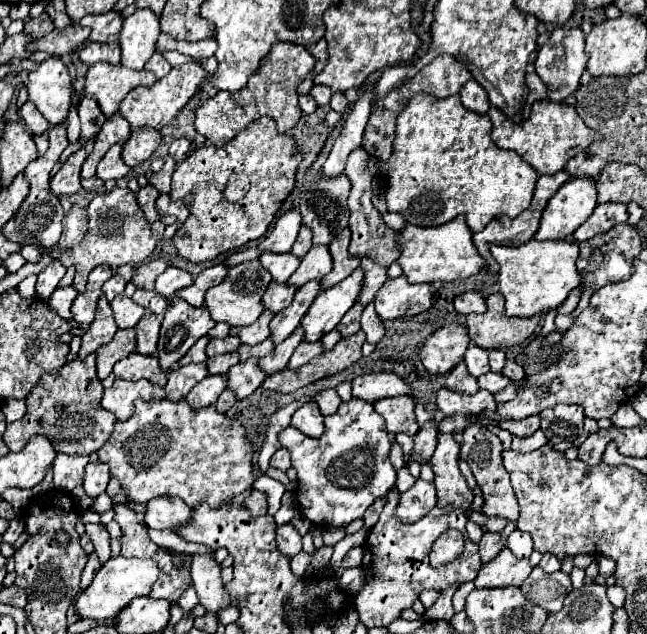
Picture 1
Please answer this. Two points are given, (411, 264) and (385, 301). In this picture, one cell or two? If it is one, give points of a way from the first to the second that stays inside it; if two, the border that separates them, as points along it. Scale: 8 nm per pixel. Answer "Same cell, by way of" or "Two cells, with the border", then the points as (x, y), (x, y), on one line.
Two cells, with the border (402, 275), (404, 275), (408, 283), (430, 284)

